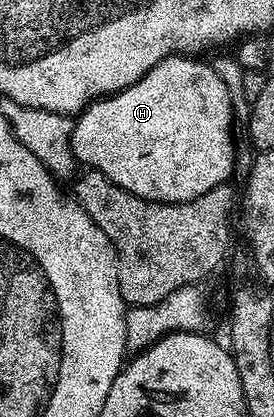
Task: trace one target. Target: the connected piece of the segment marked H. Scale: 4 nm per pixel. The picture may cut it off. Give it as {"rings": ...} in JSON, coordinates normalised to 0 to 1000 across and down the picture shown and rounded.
{"rings":[[[646,132],[580,146],[547,173],[518,180],[518,189],[504,189],[504,199],[489,199],[427,223],[398,223],[339,242],[332,252],[318,252],[303,271],[274,283],[263,302],[263,360],[296,398],[354,405],[358,412],[387,420],[431,448],[445,448],[518,477],[664,487],[668,482],[723,477],[723,468],[752,468],[752,458],[821,441],[836,432],[832,422],[854,415],[869,348],[865,341],[847,341],[847,300],[854,302],[847,230],[832,225],[825,199],[810,199],[796,170],[781,170],[781,161],[755,144],[719,141],[701,132]]]}

